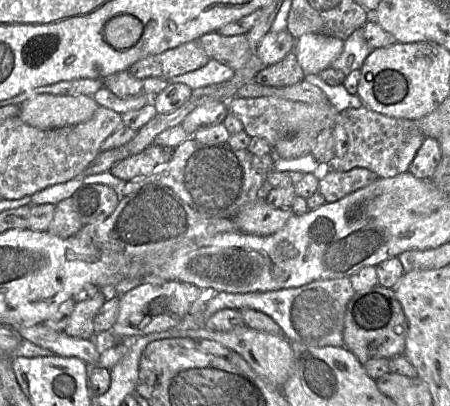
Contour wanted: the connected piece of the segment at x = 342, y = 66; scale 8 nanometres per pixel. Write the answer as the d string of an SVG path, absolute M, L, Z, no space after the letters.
M363 28L355 30L346 40L340 56L330 67L341 70L346 76L354 70L360 70L366 58L374 50L366 42Z

